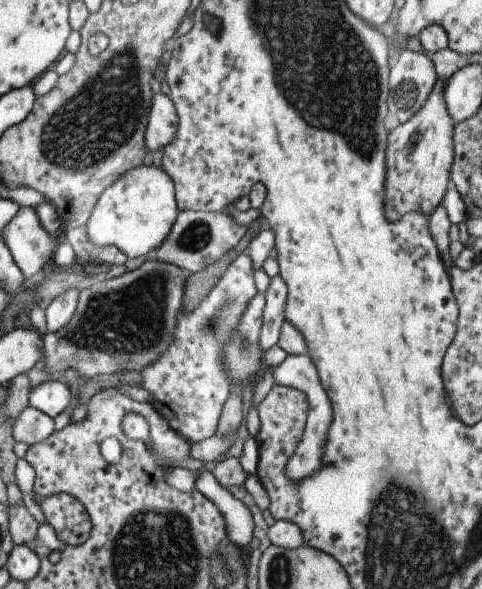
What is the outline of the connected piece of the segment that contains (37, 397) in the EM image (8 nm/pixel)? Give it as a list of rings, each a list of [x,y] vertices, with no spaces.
[[[46,380],[31,388],[27,407],[35,408],[51,419],[58,416],[71,401],[71,394],[62,380]]]

